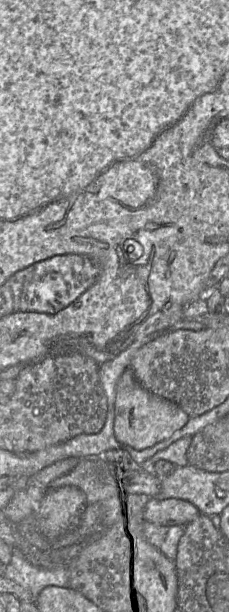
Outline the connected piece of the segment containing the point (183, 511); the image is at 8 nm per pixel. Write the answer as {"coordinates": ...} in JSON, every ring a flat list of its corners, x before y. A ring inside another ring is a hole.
{"coordinates":[[151,498,145,507,144,518,160,525,186,526,201,514,190,501,180,498]]}

